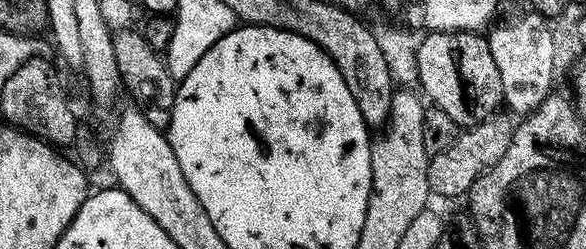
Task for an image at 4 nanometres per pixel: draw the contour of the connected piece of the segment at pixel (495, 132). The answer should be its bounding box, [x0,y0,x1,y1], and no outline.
[427,112,515,198]

